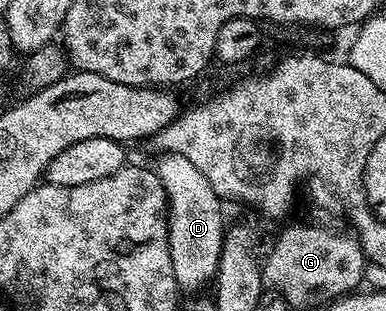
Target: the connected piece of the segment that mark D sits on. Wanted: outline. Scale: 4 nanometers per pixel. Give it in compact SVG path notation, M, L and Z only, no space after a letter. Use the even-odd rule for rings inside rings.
M167 153L162 154L159 157L159 161L157 165L155 164L155 172L157 177L161 181L161 186L164 187L165 191L165 198L166 198L166 221L168 223L168 243L169 243L169 250L171 251L171 261L172 261L172 271L175 272L176 283L178 288L182 292L189 292L189 295L196 294L200 292L208 282L209 284L216 278L216 273L218 269L218 261L219 255L222 253L222 243L225 241L225 234L227 232L227 221L223 219L223 206L222 198L218 196L215 190L211 187L210 183L207 181L206 178L186 158L181 155L175 155L174 153Z

